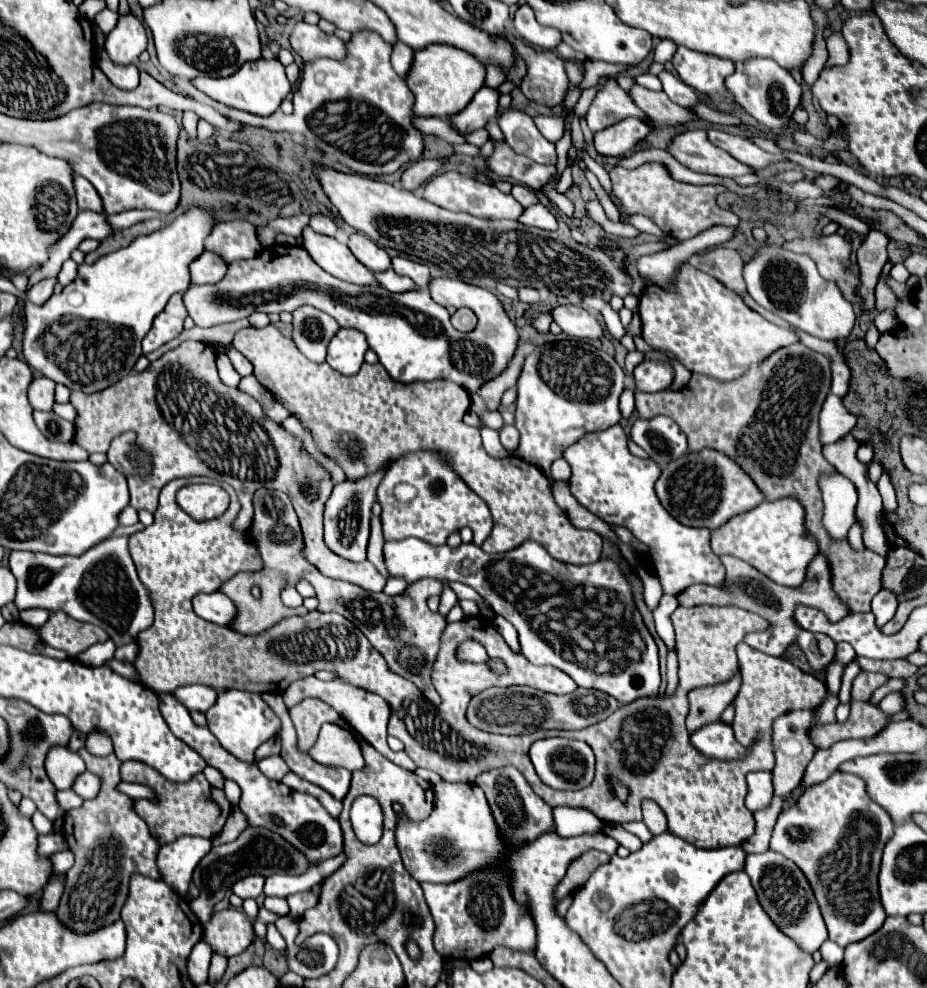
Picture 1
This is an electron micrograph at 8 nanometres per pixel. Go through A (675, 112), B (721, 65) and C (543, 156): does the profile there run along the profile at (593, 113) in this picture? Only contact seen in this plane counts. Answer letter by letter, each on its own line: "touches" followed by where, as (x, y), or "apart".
A: touches (638, 106)
B: apart
C: apart

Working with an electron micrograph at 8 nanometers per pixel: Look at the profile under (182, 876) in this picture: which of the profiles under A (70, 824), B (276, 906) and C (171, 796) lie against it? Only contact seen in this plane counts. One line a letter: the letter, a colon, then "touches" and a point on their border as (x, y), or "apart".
A: touches (156, 863)
B: apart
C: touches (187, 835)

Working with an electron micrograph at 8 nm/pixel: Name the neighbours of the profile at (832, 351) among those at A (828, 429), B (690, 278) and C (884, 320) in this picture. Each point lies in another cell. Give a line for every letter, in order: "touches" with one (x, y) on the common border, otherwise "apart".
A: touches (836, 395)
B: touches (798, 334)
C: apart

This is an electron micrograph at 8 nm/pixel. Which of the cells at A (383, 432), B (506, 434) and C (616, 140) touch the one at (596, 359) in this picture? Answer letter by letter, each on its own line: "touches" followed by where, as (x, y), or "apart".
A: touches (535, 466)
B: touches (519, 437)
C: apart

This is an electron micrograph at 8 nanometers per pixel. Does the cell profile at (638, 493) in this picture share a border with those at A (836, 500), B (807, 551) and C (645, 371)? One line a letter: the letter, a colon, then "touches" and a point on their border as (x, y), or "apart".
A: apart
B: touches (710, 546)
C: apart

